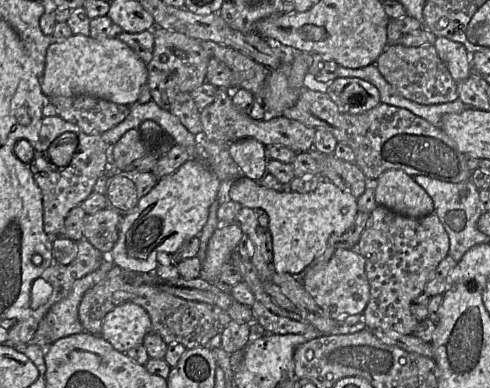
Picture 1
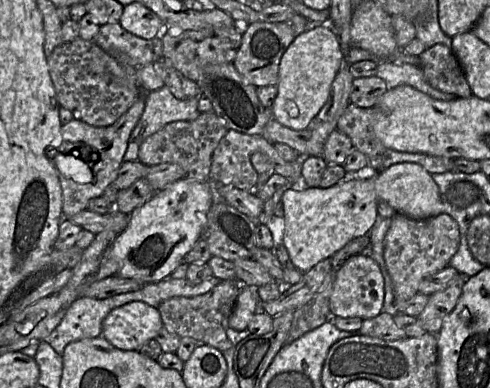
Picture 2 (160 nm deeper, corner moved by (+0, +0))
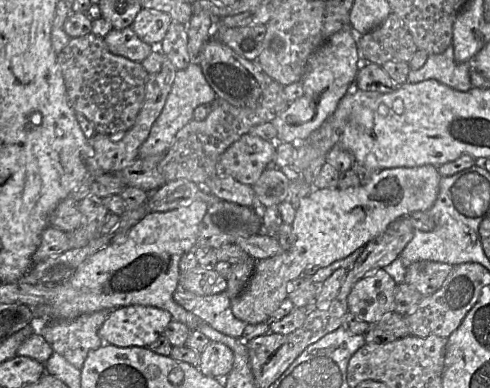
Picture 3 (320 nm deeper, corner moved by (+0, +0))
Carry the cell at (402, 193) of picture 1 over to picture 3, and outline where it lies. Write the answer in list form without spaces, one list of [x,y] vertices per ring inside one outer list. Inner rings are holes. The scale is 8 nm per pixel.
[[[423,165],[417,167],[386,168],[373,173],[366,184],[347,189],[314,188],[302,198],[296,208],[295,219],[291,223],[294,242],[287,251],[276,256],[257,261],[254,272],[243,291],[231,301],[233,315],[248,325],[270,322],[271,314],[287,299],[288,284],[302,276],[305,269],[318,266],[324,268],[333,262],[344,259],[364,247],[382,234],[387,227],[414,212],[429,211],[436,203],[440,190],[441,176],[437,167]]]

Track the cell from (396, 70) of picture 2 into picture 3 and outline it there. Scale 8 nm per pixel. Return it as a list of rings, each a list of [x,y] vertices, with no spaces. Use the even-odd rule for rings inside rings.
[[[453,45],[440,54],[429,54],[425,64],[419,69],[411,69],[407,82],[417,83],[435,79],[454,90],[468,91],[472,88],[470,62],[457,62]]]

